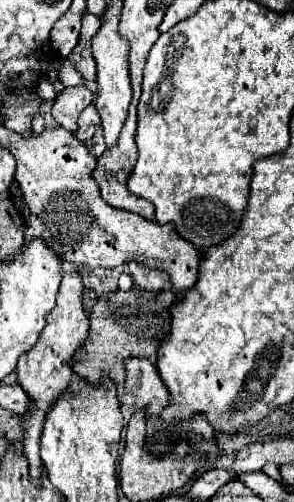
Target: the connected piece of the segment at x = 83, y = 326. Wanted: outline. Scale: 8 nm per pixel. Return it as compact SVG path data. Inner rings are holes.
M78 271L62 273L62 283L60 283L56 307L46 315L46 327L42 329L42 335L38 337L38 343L34 345L32 351L26 351L26 353L20 355L18 367L16 367L18 385L34 401L32 411L24 417L22 445L24 445L26 459L30 463L30 481L36 483L36 485L38 485L38 477L42 475L42 461L40 461L40 455L38 455L38 441L40 441L40 431L42 431L44 417L52 409L52 403L56 403L56 399L60 399L62 393L66 393L66 389L70 385L70 379L74 375L74 371L72 371L74 355L78 353L78 347L86 341L88 329L90 329L90 317L84 311L82 291L84 291L84 283L82 283L82 275Z

